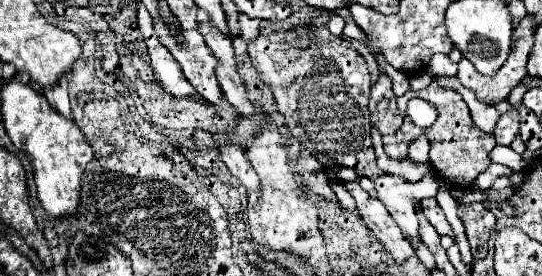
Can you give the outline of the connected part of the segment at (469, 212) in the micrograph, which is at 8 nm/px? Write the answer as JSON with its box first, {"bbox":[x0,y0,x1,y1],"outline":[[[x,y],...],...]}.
{"bbox":[459,204,495,240],"outline":[[[473,204],[467,210],[459,210],[459,216],[469,240],[489,240],[489,234],[495,228],[495,216],[491,210],[483,204]]]}

